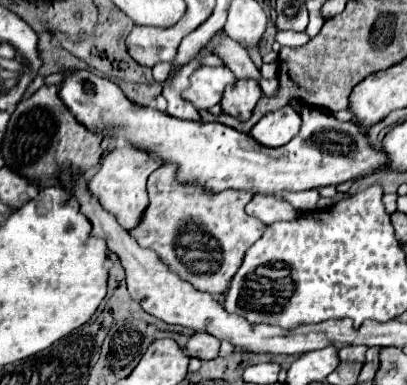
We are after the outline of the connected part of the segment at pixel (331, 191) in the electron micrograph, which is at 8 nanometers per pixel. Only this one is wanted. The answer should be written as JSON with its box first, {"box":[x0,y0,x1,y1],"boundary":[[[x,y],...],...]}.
{"box":[319,186,350,204],"boundary":[[[327,186],[319,189],[321,197],[331,198],[334,204],[350,197],[349,193],[340,193],[336,190],[335,186]]]}

